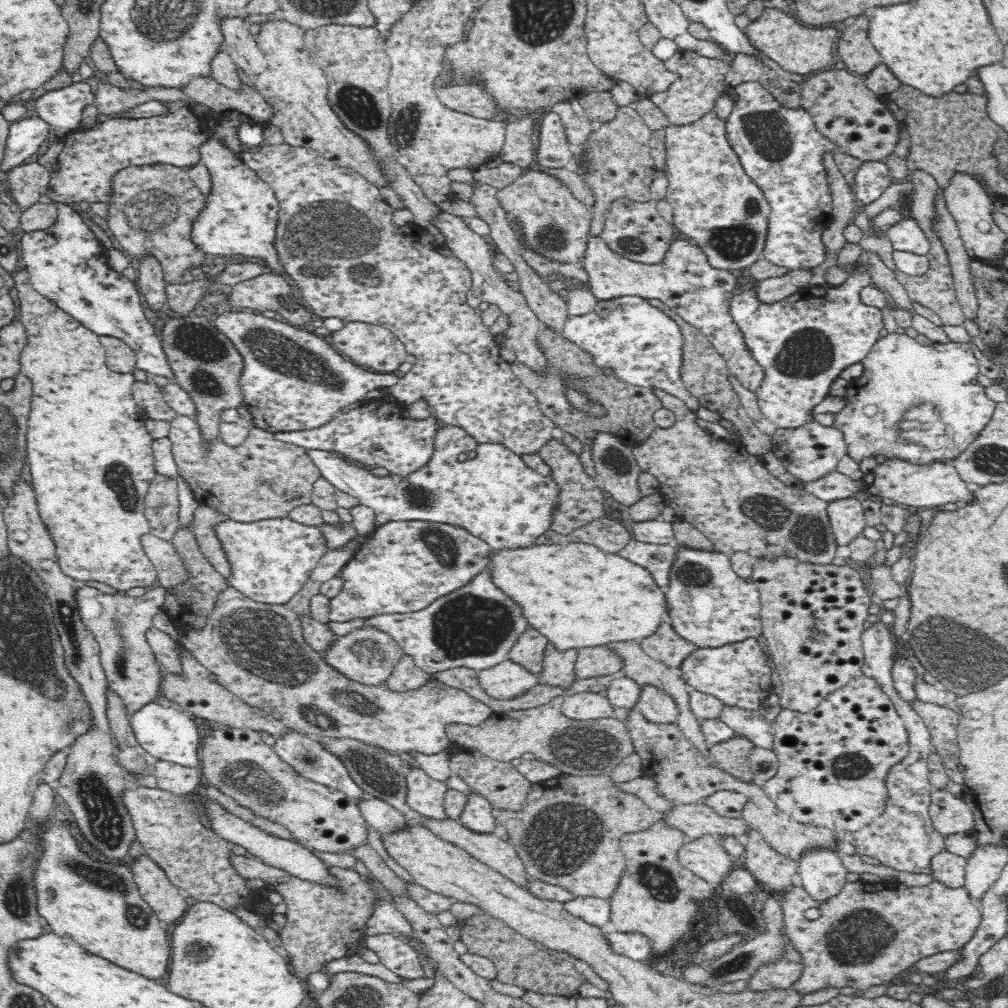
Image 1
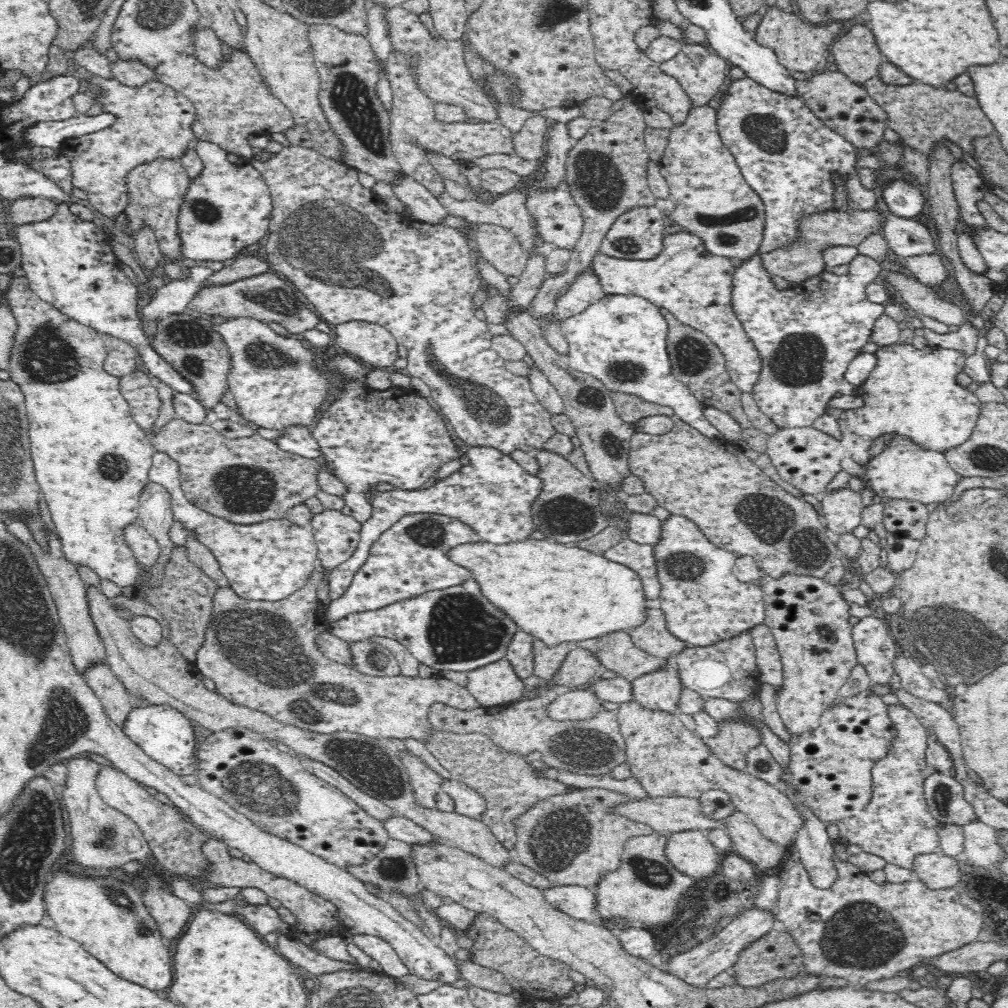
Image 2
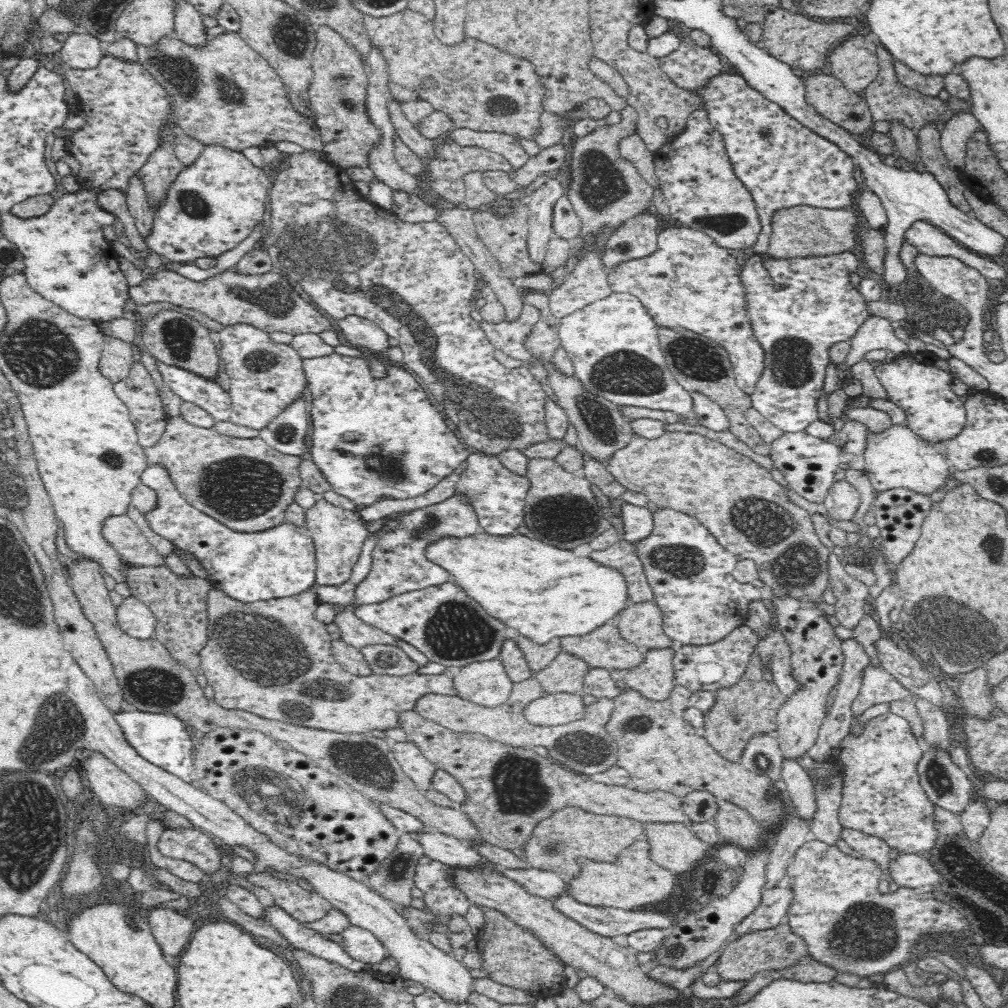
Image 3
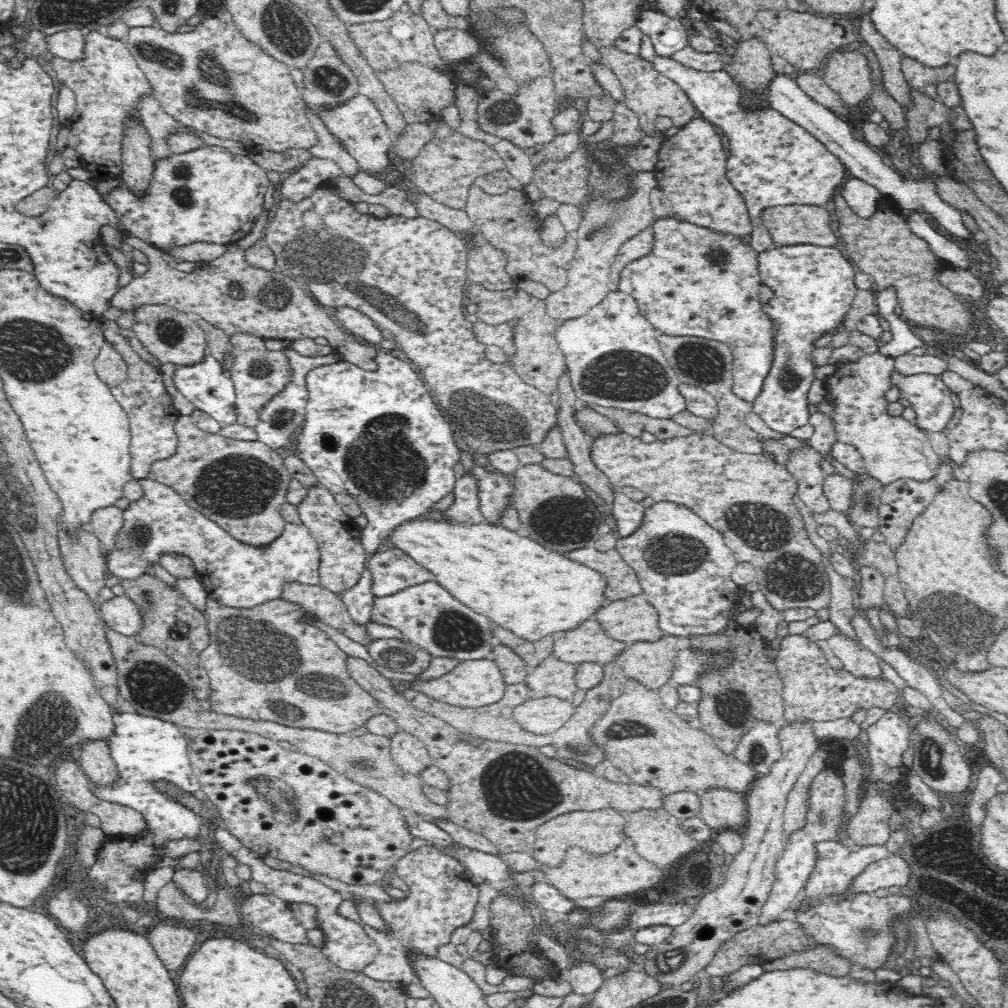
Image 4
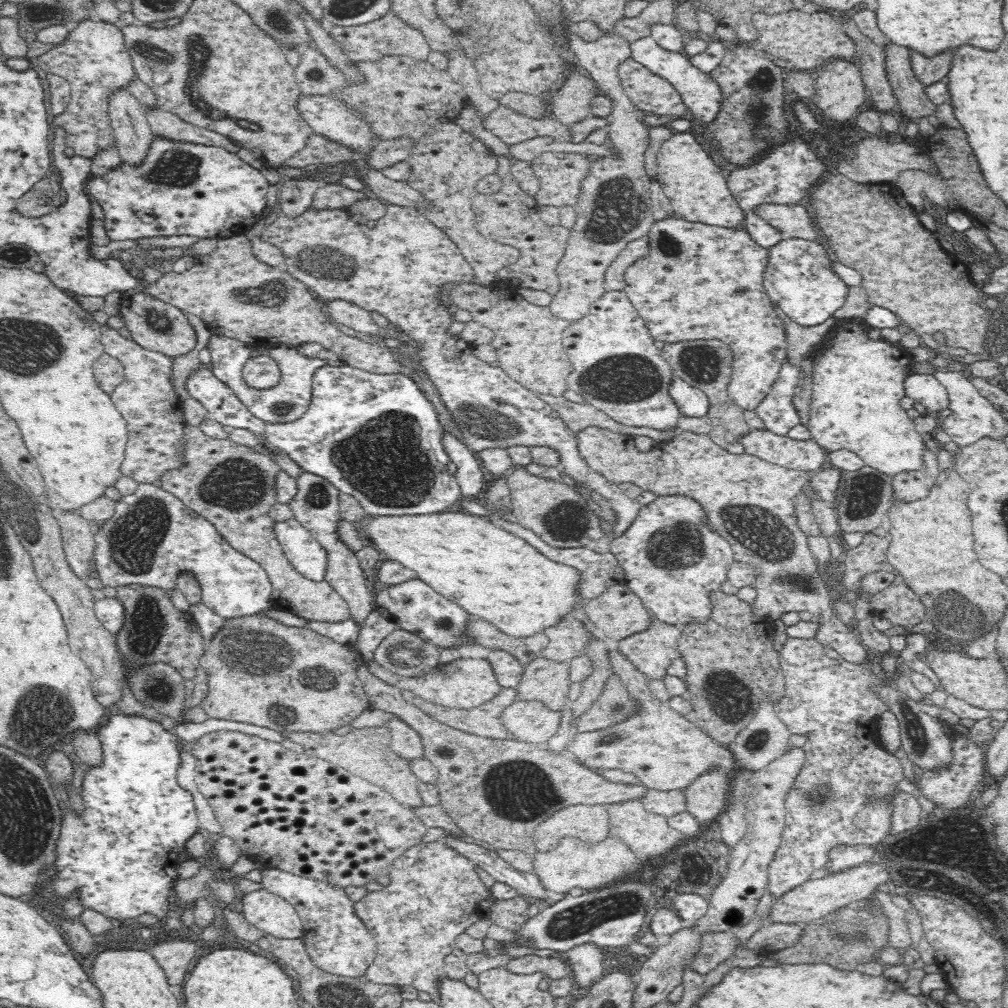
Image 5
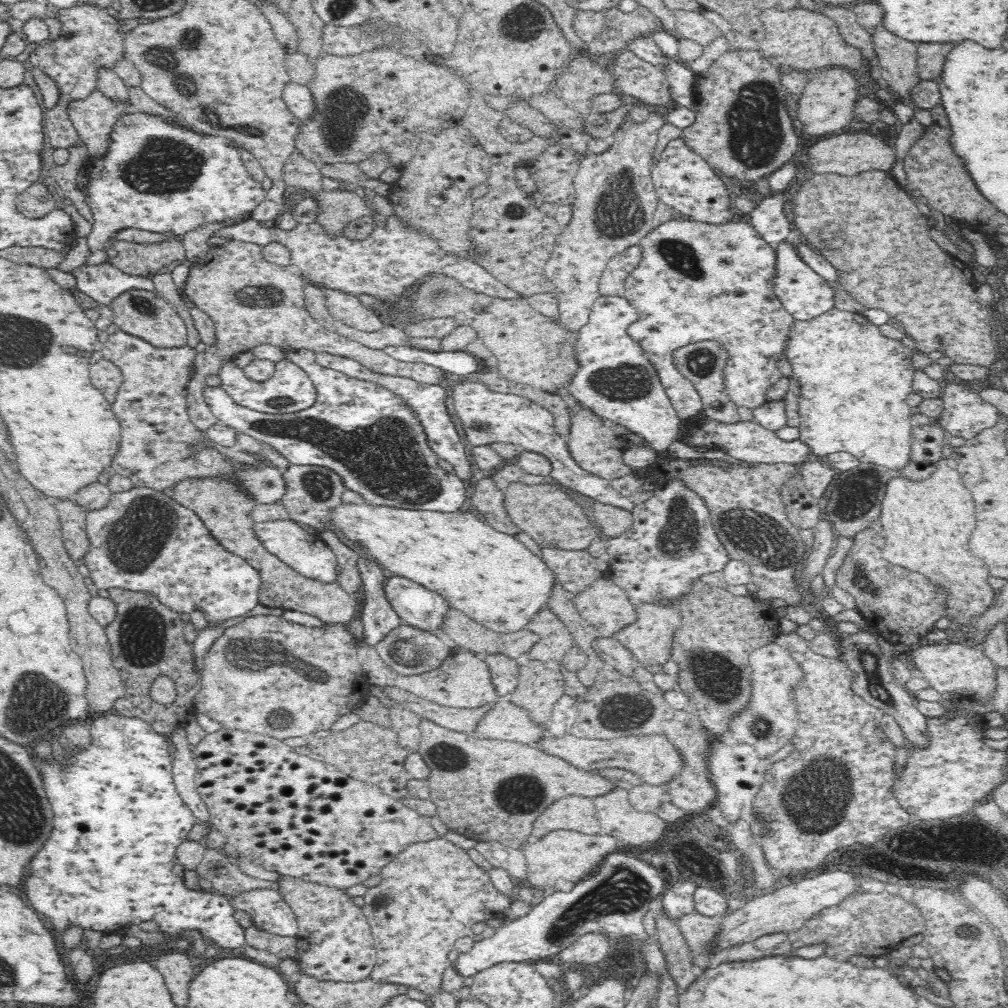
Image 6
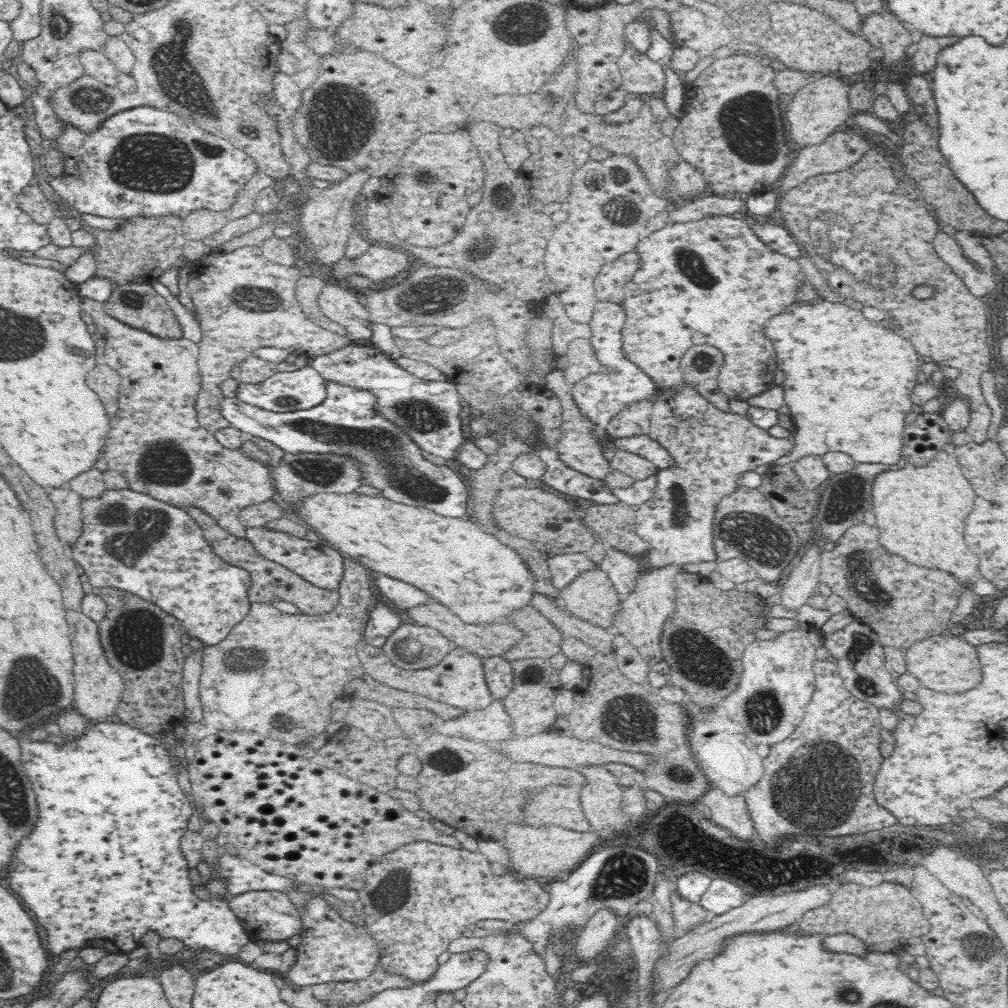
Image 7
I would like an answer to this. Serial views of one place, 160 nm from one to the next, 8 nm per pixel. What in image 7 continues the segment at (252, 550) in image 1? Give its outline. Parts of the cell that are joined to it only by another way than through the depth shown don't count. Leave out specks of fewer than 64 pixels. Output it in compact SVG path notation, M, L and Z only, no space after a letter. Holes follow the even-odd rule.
M130 488L122 490L106 489L102 494L96 496L96 498L81 498L80 509L83 515L80 536L76 538L76 542L70 545L69 548L71 550L72 559L84 569L86 576L88 576L88 582L90 582L92 587L99 589L113 587L153 602L156 606L160 607L160 609L164 610L166 614L170 614L180 620L181 632L184 632L190 639L196 638L202 641L205 646L224 645L231 629L241 620L244 620L244 617L248 614L248 610L250 610L252 604L248 601L246 591L250 583L248 573L242 568L224 562L224 560L220 559L220 557L212 551L212 547L209 546L208 541L204 538L200 526L187 511L152 498L148 496L148 494L137 493ZM248 528L246 538L252 543L258 554L269 561L276 562L300 575L304 580L321 589L336 590L339 588L345 568L345 556L338 550L329 548L322 541L308 541L299 536L273 532L265 528Z

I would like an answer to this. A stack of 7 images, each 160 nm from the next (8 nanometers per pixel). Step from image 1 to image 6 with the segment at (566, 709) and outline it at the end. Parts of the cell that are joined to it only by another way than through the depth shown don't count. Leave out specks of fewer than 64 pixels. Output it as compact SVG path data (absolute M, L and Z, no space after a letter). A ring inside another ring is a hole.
M496 704L480 722L478 726L480 734L486 734L488 738L502 738L502 740L514 740L514 742L536 742L542 736L542 728L536 726L528 712L524 708L518 708L514 704Z

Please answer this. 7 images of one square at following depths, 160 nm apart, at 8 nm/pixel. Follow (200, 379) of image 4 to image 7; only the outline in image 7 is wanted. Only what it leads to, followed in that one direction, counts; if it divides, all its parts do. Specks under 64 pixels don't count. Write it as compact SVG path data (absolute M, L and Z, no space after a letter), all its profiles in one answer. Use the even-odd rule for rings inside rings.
M327 382L326 388L326 400L308 410L270 412L246 404L237 396L225 397L217 406L232 427L273 442L285 453L340 453L356 457L366 465L362 470L366 485L381 490L385 498L424 507L439 516L468 516L469 493L460 476L444 465L436 466L425 460L420 447L408 434L376 413L376 397L370 391L333 382Z

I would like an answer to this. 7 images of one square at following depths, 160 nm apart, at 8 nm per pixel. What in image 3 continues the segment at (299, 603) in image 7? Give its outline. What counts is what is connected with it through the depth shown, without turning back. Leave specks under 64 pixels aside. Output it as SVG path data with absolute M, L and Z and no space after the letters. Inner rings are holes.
M181 414L169 417L163 437L145 450L145 456L147 467L162 466L168 471L172 483L192 507L241 534L256 534L284 524L285 510L294 503L294 496L302 487L298 473L301 457L280 453L259 436L234 438L220 434L214 428L194 426ZM342 605L338 612L334 612L332 622L340 629L341 639L354 648L361 649L374 644L397 646L396 639L391 634L360 620L352 607Z

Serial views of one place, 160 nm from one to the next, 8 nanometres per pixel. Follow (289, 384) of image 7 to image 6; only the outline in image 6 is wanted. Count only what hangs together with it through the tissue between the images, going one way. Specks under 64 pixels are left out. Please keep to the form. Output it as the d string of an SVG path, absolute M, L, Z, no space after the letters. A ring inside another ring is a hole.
M283 358L276 363L277 369L274 374L266 381L256 382L250 380L243 369L234 365L230 360L222 365L219 374L221 387L236 401L240 406L257 410L258 412L267 412L268 414L288 414L290 412L300 412L305 408L310 408L317 399L319 388L313 385L311 378L297 364L290 359Z

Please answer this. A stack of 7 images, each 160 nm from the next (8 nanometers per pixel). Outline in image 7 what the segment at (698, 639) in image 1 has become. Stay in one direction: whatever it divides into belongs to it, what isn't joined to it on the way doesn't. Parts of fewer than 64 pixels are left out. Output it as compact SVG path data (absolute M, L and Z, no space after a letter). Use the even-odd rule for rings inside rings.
M684 383L680 386L674 386L674 388L656 388L656 394L652 394L650 398L646 400L640 400L640 402L632 402L628 406L624 406L620 413L616 414L614 418L608 423L607 432L612 436L612 438L626 438L636 435L646 435L650 439L660 443L660 446L670 454L671 458L674 460L674 465L669 468L664 468L658 470L656 476L657 486L653 496L648 499L645 503L641 504L636 513L636 526L637 534L644 539L646 542L650 543L650 548L648 554L644 559L636 559L632 555L624 554L616 549L606 547L606 552L604 558L601 560L599 567L608 575L610 581L617 590L620 596L628 595L632 588L634 588L634 580L636 576L640 574L640 570L644 566L666 566L666 564L672 564L675 562L678 565L686 564L687 562L708 562L708 560L717 560L716 551L714 551L714 540L712 540L712 522L715 522L715 514L719 502L726 496L734 494L738 487L741 485L740 478L746 472L760 471L772 464L779 458L782 458L790 452L794 446L794 441L791 438L775 438L772 437L766 430L758 428L758 426L752 424L752 421L748 420L745 415L734 414L733 412L727 412L716 408L707 398L704 398L691 384Z

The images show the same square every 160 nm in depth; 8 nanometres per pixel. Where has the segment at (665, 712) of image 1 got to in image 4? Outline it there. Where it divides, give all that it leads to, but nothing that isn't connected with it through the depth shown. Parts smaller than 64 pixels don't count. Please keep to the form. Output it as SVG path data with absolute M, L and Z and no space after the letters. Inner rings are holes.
M664 634L658 640L632 642L618 654L614 662L622 667L626 676L656 691L660 686L671 683L680 640L680 636Z

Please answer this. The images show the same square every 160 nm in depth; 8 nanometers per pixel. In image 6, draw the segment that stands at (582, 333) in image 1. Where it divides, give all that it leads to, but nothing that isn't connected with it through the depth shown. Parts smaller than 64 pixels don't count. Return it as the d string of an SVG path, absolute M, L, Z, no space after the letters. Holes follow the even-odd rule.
M599 296L594 301L588 322L579 330L576 356L579 369L567 386L570 394L600 418L611 420L642 436L656 452L666 451L675 440L680 440L681 418L665 393L654 365L646 359L642 348L628 335L627 328L638 320L636 310L625 297Z

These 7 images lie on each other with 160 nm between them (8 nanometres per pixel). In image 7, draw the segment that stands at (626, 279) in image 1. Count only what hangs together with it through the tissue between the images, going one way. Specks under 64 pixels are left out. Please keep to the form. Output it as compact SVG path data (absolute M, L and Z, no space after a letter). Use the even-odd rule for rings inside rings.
M711 215L699 221L690 221L687 223L669 222L660 230L648 232L642 237L635 248L639 254L640 266L632 276L632 282L623 288L625 298L622 302L624 310L626 310L626 322L622 326L622 353L628 361L636 364L638 368L648 375L659 388L674 388L685 383L683 372L681 371L680 361L683 354L696 345L710 345L720 350L724 355L722 366L719 370L719 384L721 391L730 399L747 400L758 396L772 385L772 380L776 374L778 366L776 364L776 351L772 346L772 341L764 336L764 325L768 322L768 318L780 314L782 310L786 310L786 306L797 301L797 292L806 283L806 275L802 272L800 264L796 259L790 258L785 254L770 250L754 233L752 229L744 222L743 218L735 215Z

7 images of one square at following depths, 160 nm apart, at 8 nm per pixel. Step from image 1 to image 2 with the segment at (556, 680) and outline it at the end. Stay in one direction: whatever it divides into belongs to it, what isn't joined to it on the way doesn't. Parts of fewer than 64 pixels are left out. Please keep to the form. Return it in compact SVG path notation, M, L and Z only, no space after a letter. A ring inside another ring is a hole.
M532 640L533 672L540 680L551 679L556 673L565 655L568 654L568 644L556 644L549 647L541 640Z

